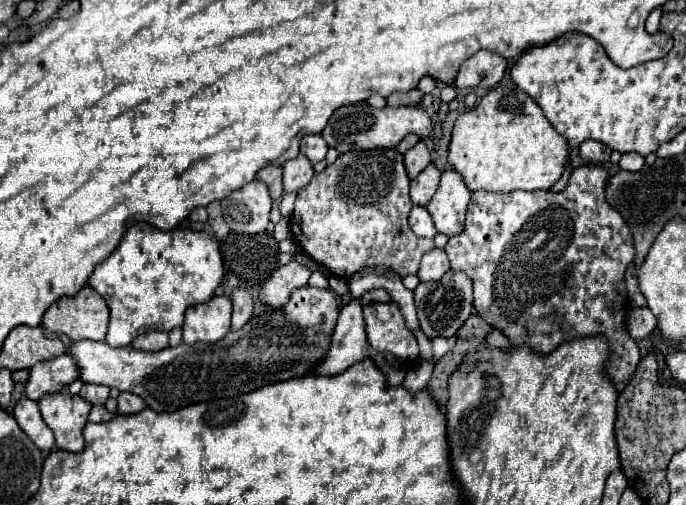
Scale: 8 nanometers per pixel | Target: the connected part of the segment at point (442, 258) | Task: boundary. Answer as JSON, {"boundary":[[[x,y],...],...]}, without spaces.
{"boundary":[[[432,249],[420,261],[418,279],[422,283],[426,283],[426,281],[438,281],[448,269],[450,269],[450,263],[448,263],[446,253],[442,249]]]}

